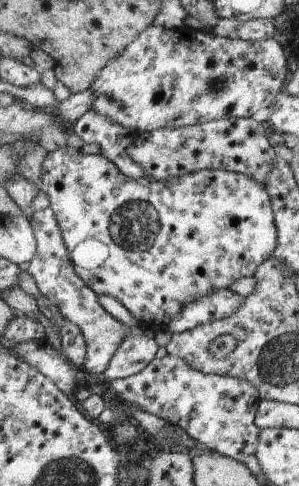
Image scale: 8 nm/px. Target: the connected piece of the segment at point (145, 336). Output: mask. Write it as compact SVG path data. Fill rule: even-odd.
M103 296L101 299L106 310L127 326L126 338L108 365L103 379L123 379L147 369L156 359L156 352L160 347L154 339L154 331L149 327L143 327L116 298Z

